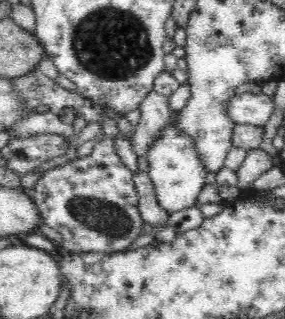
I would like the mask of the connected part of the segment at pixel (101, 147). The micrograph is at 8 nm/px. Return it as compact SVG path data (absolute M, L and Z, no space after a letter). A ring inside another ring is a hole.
M106 136L95 143L93 148L94 151L87 157L76 159L76 167L64 165L64 167L52 167L52 171L44 171L42 179L39 179L33 187L33 202L42 215L42 222L62 235L62 247L66 251L124 252L126 247L138 239L145 223L140 216L139 197L133 173L114 151L114 138Z

